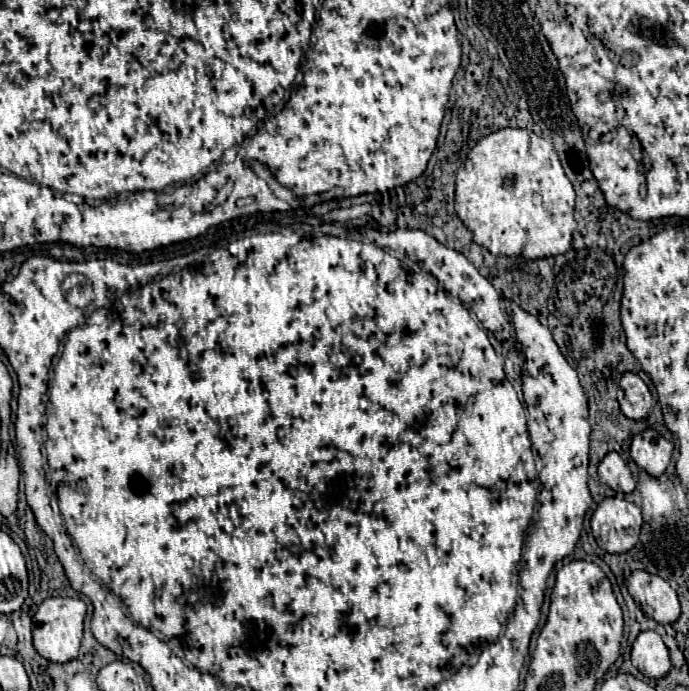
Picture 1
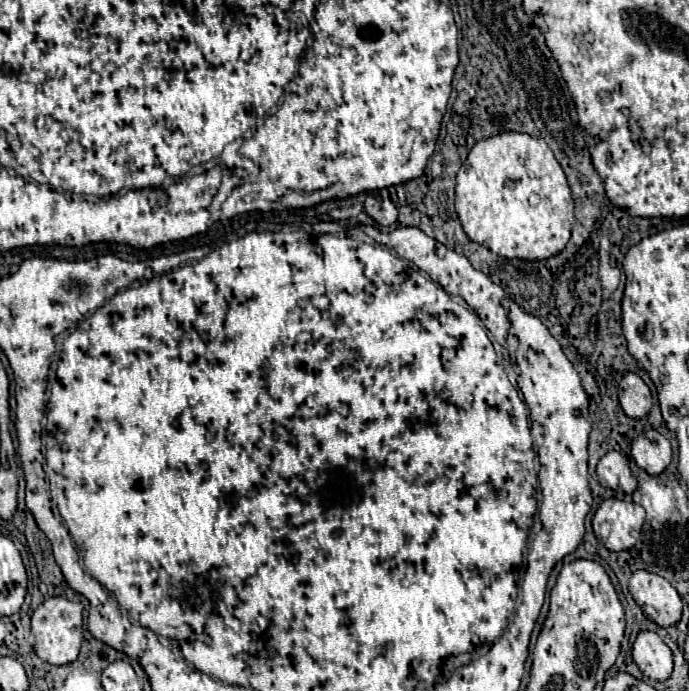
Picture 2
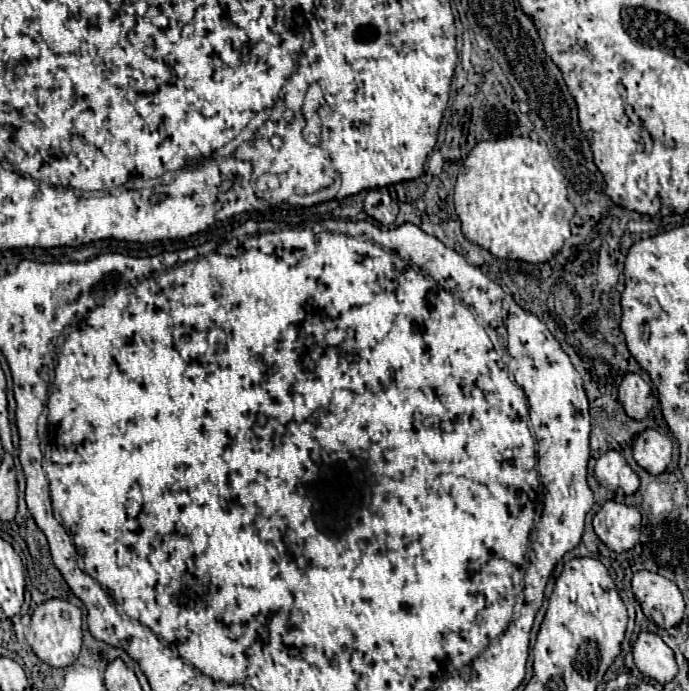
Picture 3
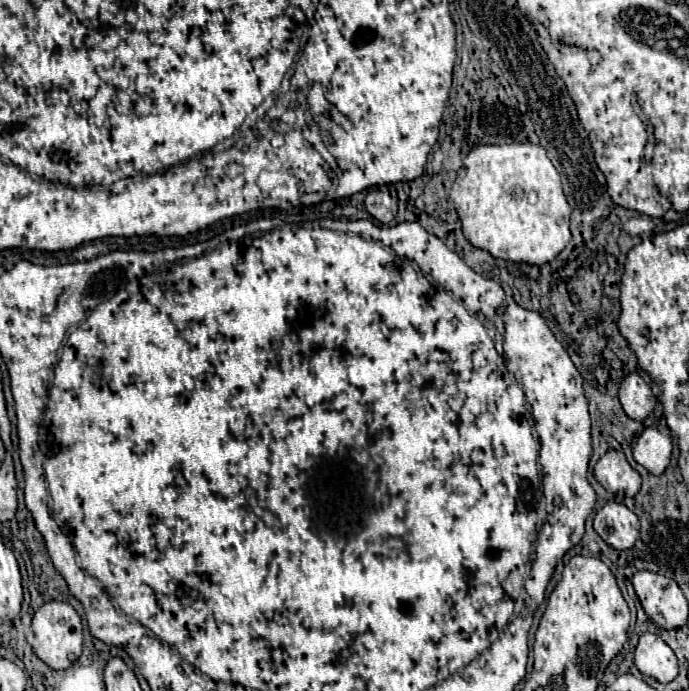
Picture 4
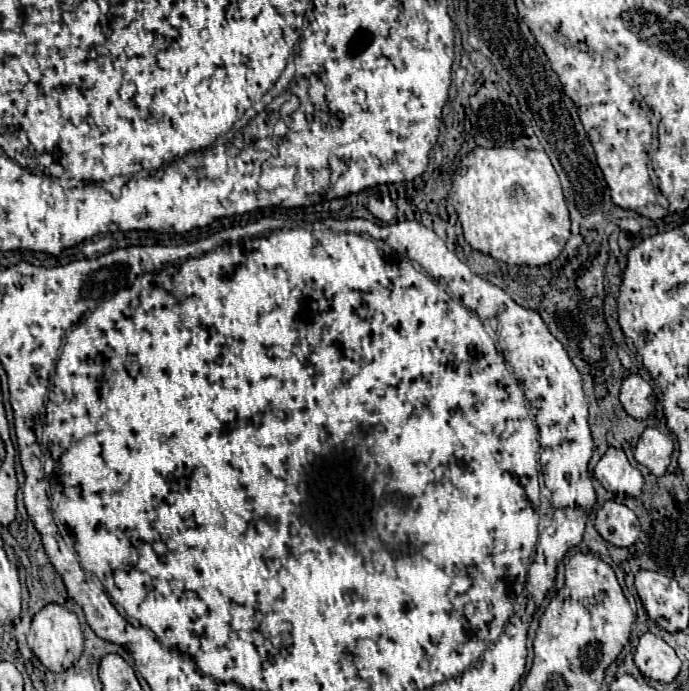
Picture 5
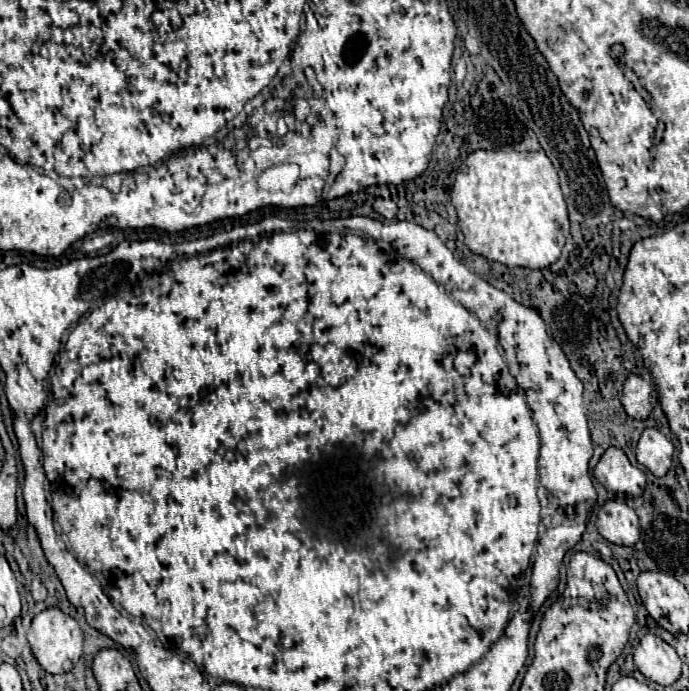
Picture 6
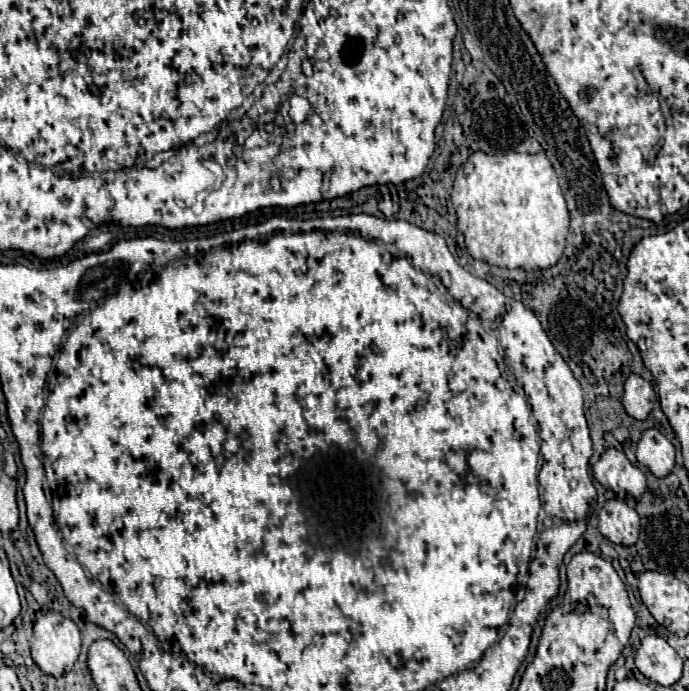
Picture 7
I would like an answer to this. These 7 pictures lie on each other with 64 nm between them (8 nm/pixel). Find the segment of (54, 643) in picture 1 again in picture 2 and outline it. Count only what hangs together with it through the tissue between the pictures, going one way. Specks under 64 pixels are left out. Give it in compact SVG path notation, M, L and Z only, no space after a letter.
M48 598L44 600L31 616L32 648L44 662L62 666L78 658L82 644L82 614L84 606L66 598Z

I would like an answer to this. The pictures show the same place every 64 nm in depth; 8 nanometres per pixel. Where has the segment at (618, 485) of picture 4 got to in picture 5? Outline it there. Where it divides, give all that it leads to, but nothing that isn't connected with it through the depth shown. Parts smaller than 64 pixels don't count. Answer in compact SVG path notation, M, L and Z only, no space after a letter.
M608 448L600 458L594 468L594 478L616 496L638 496L644 486L640 470L632 468L626 454L616 448Z

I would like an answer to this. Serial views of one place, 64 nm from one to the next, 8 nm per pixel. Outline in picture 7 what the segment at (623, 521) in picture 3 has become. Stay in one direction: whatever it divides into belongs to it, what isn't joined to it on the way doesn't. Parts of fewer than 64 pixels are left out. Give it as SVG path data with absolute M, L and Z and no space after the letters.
M608 500L598 514L598 530L614 544L632 546L638 540L640 516L626 502Z

